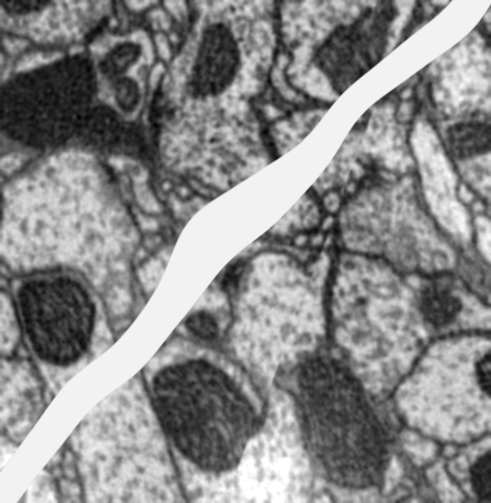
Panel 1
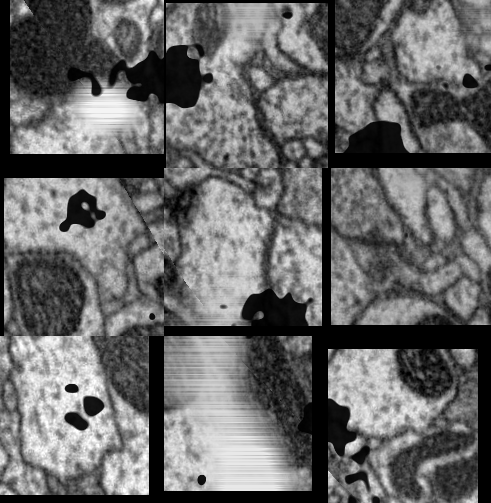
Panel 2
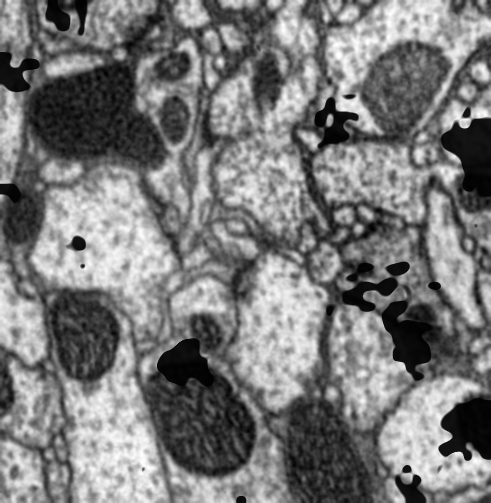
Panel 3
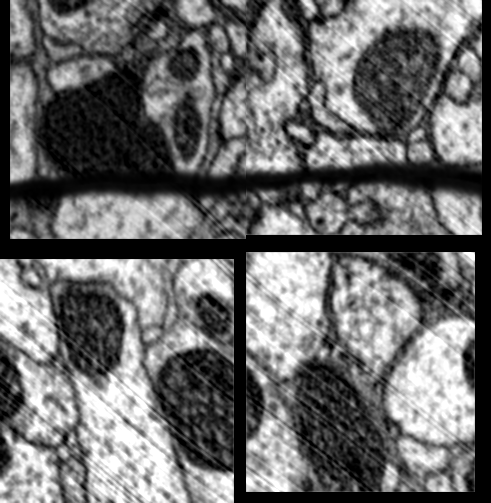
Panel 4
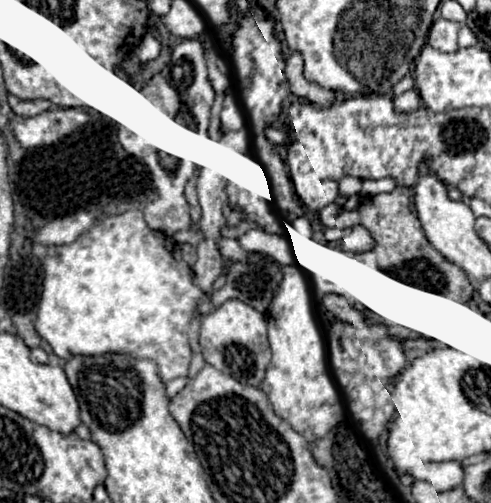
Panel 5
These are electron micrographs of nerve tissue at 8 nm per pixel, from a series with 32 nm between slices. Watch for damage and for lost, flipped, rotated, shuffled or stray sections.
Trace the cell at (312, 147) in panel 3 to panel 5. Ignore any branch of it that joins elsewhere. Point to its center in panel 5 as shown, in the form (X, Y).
(280, 137)

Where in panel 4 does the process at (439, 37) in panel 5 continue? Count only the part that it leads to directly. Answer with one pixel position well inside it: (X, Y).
(459, 86)

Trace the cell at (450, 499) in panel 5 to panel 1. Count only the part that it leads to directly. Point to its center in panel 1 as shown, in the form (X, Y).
(451, 496)

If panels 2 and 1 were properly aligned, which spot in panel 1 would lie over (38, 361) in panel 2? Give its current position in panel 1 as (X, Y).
(97, 426)

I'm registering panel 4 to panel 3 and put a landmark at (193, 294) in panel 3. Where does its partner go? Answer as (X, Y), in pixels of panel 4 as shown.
(196, 270)

